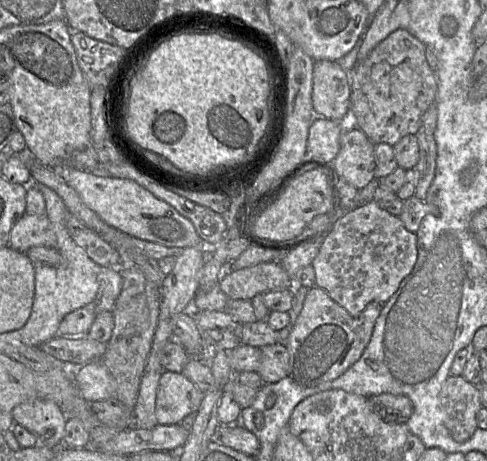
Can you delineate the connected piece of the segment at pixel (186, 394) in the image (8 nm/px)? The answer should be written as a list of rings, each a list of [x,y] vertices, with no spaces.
[[[163,370],[156,397],[156,418],[160,425],[173,425],[199,410],[203,395],[182,373]]]

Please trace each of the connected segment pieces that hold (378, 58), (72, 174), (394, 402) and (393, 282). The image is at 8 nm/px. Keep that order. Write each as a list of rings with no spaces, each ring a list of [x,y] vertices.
[[[397,29],[392,32],[348,73],[350,98],[345,121],[349,125],[357,126],[374,144],[385,143],[393,146],[404,136],[415,135],[423,114],[435,102],[437,76],[426,59],[426,45],[406,29]]]
[[[79,169],[60,170],[82,201],[108,225],[133,237],[166,247],[205,247],[192,222],[131,179],[98,176]]]
[[[382,393],[367,398],[372,410],[385,423],[406,423],[413,412],[411,400],[404,395]]]
[[[372,199],[337,219],[331,232],[324,238],[311,264],[315,271],[315,286],[323,289],[351,316],[357,317],[370,302],[384,304],[389,300],[401,281],[412,271],[417,254],[416,234],[408,231],[399,217],[381,209]]]

